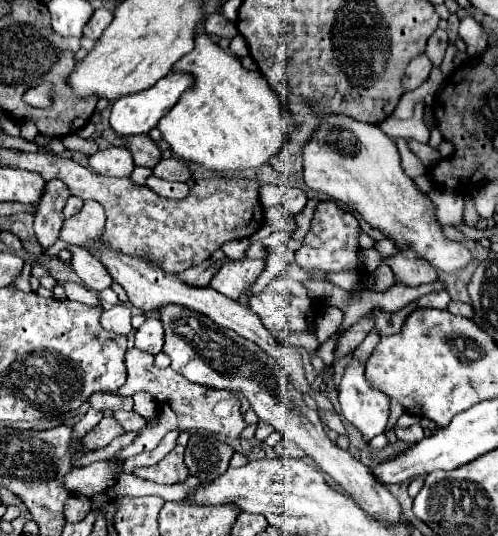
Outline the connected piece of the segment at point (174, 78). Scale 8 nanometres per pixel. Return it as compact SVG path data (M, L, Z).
M175 72L171 76L161 78L155 86L143 90L143 92L135 92L129 96L123 96L121 100L117 100L111 108L109 114L109 126L119 134L119 136L135 136L135 134L147 134L151 128L157 126L157 122L177 104L179 96L193 86L193 78L187 72Z

